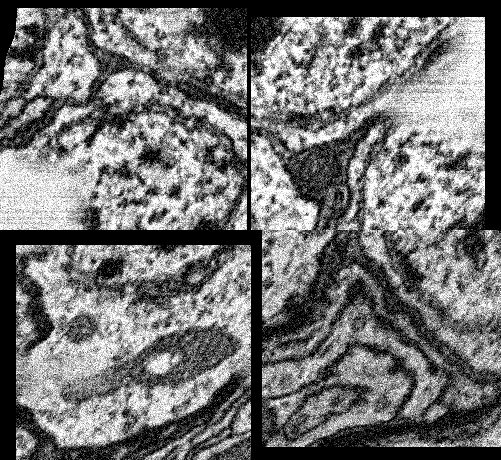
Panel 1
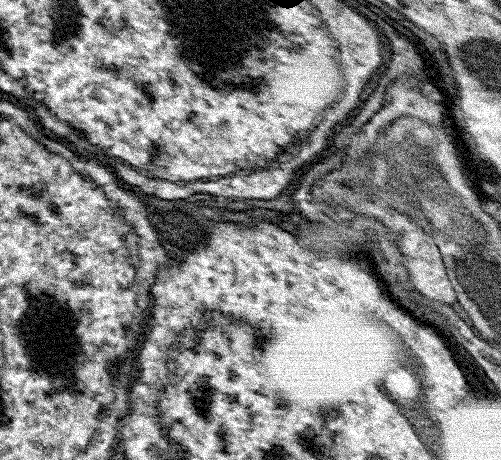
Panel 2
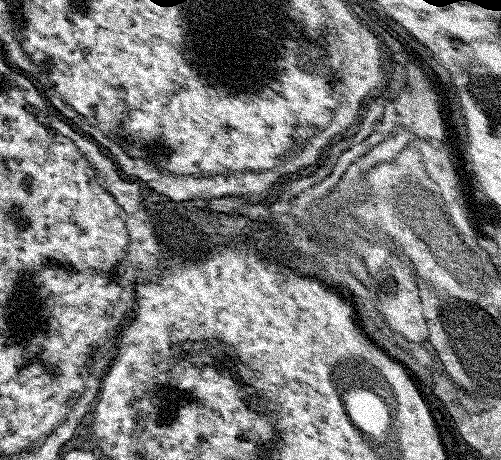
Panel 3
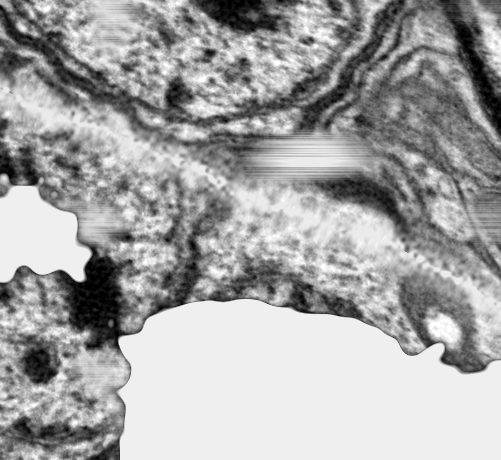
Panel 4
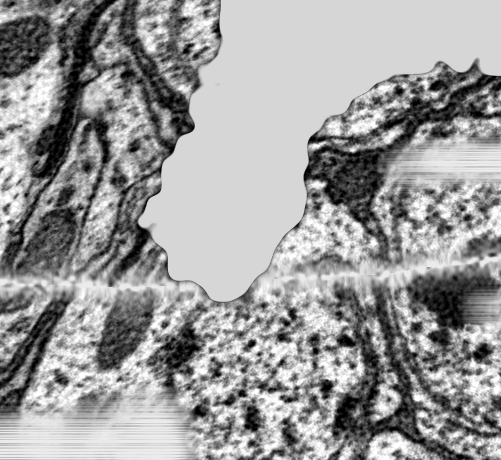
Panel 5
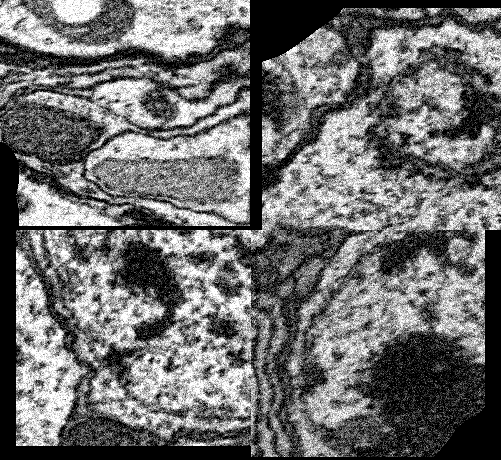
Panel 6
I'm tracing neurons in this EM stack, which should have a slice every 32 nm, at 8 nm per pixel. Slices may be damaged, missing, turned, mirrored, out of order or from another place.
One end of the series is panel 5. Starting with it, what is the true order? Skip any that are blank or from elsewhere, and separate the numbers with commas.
5, 1, 2, 4, 3, 6

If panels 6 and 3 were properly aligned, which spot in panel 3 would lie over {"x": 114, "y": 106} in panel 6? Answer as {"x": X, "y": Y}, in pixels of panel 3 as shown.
{"x": 417, "y": 318}

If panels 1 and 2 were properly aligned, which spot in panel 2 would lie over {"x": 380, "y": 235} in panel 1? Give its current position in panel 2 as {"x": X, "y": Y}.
{"x": 264, "y": 177}

